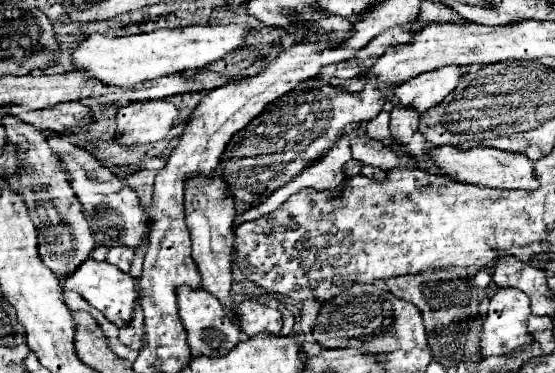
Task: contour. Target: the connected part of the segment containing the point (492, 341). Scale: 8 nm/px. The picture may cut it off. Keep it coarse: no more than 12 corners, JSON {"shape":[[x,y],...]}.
{"shape":[[500,288],[482,326],[480,354],[498,356],[532,342],[530,300]]}

